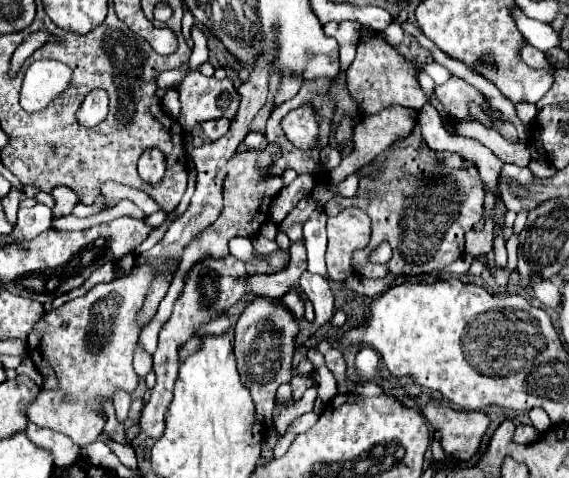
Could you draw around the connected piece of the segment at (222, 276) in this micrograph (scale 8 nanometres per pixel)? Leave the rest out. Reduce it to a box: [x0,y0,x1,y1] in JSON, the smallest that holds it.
[140,240,306,440]

